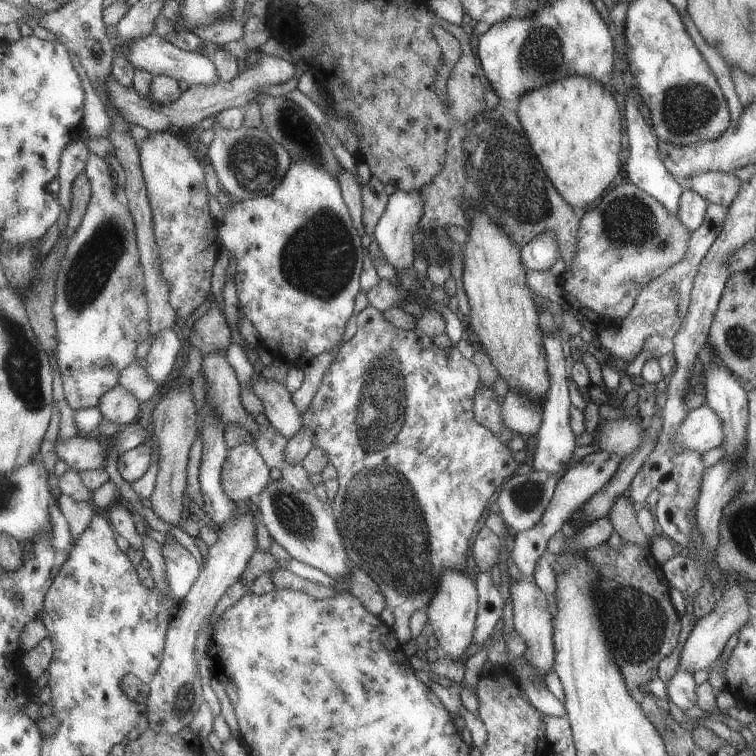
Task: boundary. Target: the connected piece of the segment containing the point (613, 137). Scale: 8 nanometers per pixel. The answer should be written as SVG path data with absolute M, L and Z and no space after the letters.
M564 76L539 90L523 93L514 113L523 122L523 130L531 138L531 150L547 170L553 188L574 209L595 200L617 174L621 114L613 96L596 80Z

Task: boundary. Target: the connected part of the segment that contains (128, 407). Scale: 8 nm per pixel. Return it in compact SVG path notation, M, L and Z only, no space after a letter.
M117 384L113 389L102 394L96 407L99 409L102 418L123 427L137 420L135 416L139 412L139 403L131 393Z

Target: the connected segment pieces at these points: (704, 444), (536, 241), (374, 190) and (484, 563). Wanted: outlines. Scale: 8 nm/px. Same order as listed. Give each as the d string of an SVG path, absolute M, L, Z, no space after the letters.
M705 404L688 412L668 442L674 446L674 453L683 449L704 453L713 447L719 447L723 435L720 418Z
M543 231L520 248L523 266L532 271L547 271L560 257L556 234Z
M372 176L360 187L360 201L362 204L361 224L365 234L371 235L379 217L385 210L388 196L383 191L381 184L375 176Z
M482 524L480 529L476 531L474 545L471 546L473 567L476 573L489 572L492 566L497 565L497 558L499 558L499 546L501 546L501 544L499 544L499 538L491 532L489 527Z

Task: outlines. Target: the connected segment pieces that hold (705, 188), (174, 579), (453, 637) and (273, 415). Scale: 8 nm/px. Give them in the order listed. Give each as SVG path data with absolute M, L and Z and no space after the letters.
M711 172L693 175L682 183L683 188L696 192L707 203L728 207L740 190L741 182L733 172Z
M176 540L165 542L161 546L170 594L175 599L183 598L195 578L197 578L199 564L189 551L180 543L177 543Z
M447 569L441 574L437 592L431 602L425 606L427 622L432 628L432 634L437 640L440 654L451 659L463 656L463 648L471 644L471 632L474 632L475 610L478 610L478 594L475 594L472 576L469 570Z
M259 375L253 376L251 386L256 397L261 400L262 413L280 435L288 438L301 428L300 414L282 384Z

